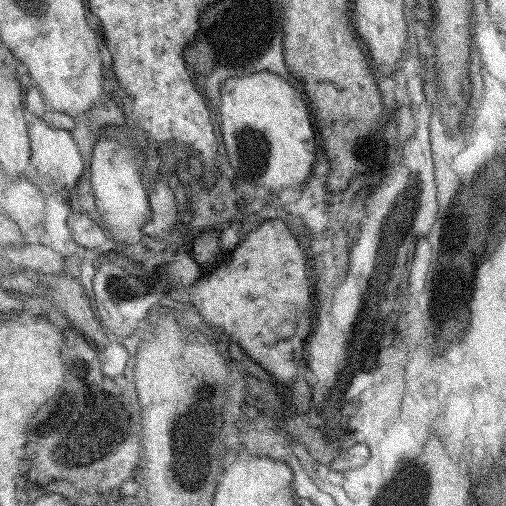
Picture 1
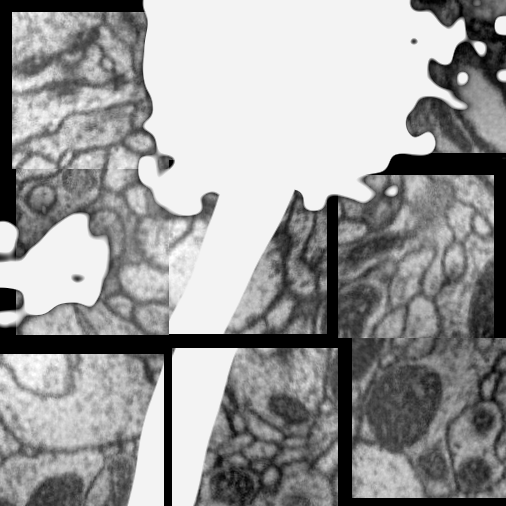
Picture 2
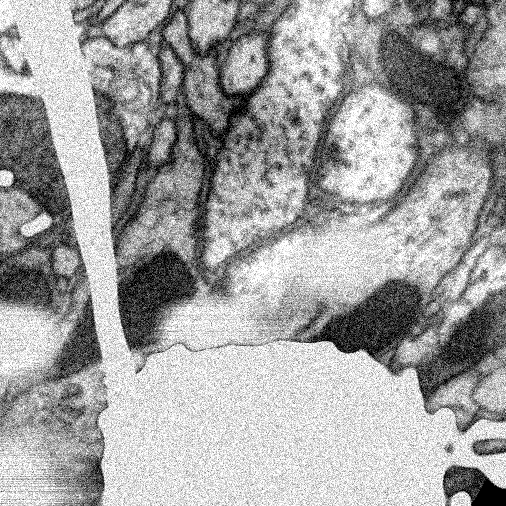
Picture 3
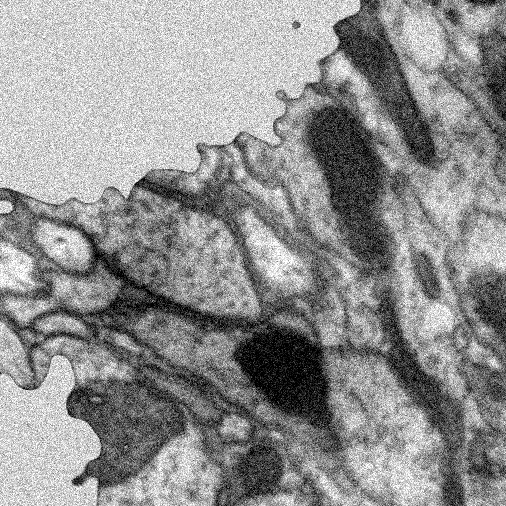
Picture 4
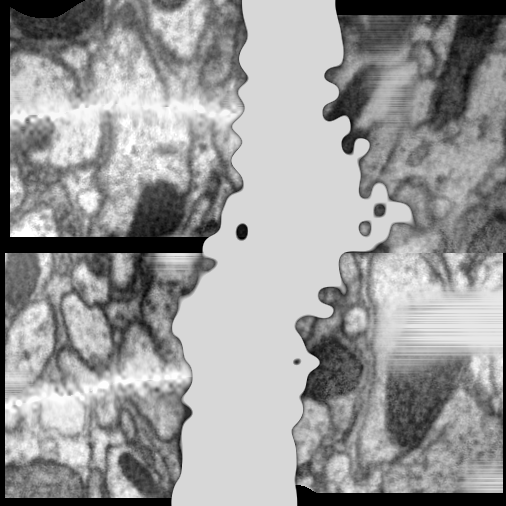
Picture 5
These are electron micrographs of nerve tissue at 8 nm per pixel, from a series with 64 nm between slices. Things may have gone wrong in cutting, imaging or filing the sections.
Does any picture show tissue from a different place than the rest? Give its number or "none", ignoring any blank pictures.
2

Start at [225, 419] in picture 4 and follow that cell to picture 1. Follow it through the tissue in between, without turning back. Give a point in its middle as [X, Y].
[112, 361]

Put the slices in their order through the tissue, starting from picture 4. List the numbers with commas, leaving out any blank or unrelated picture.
4, 3, 5, 1

